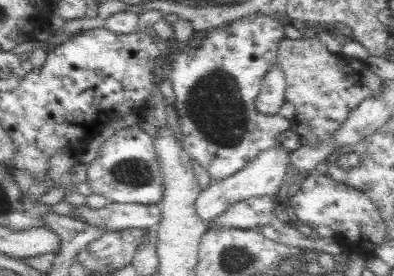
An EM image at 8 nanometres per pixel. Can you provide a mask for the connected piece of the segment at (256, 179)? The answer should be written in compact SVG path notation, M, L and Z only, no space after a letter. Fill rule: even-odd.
M277 145L274 148L264 150L256 155L245 167L235 172L228 178L214 180L210 178L209 185L206 189L201 190L198 198L194 200L194 209L198 216L206 223L219 217L230 205L246 200L252 197L262 196L279 196L282 194L281 184L286 176L286 168L290 160L291 152L285 150L283 146Z

